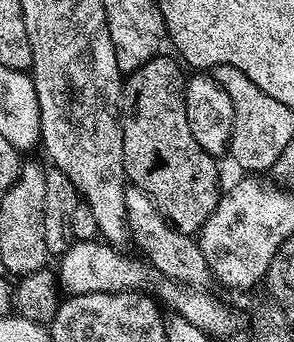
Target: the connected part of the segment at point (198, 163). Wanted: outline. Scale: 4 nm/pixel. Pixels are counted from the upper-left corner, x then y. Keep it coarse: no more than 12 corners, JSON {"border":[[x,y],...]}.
{"border":[[158,55],[124,78],[126,178],[180,233],[223,192],[191,135],[186,74]]}

